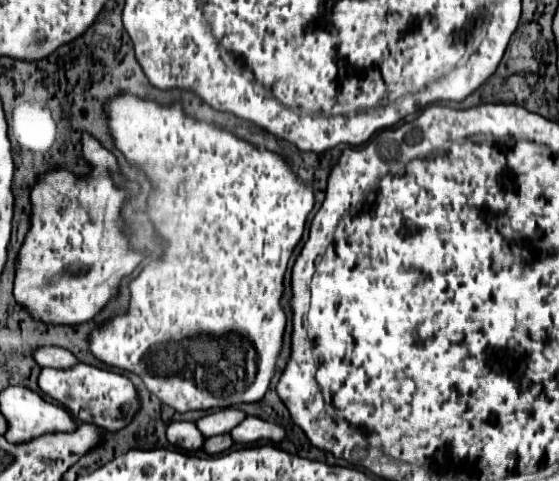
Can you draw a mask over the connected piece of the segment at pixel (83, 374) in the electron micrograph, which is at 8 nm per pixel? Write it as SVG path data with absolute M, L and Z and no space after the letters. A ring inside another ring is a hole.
M76 363L68 369L44 367L38 375L38 387L52 399L66 405L72 411L72 415L76 415L76 419L80 419L82 423L92 423L110 431L126 427L132 421L132 415L138 407L136 389L128 377L86 363Z

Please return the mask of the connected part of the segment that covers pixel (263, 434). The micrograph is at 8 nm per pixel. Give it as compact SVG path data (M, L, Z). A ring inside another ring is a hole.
M248 415L242 423L238 423L230 431L230 437L234 439L234 443L254 443L254 441L262 441L262 439L280 443L284 439L284 429L280 425L264 421L260 417Z

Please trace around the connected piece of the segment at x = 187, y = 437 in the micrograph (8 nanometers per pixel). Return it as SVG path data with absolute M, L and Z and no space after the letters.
M180 421L180 423L170 423L166 429L166 437L172 445L186 449L186 451L198 451L200 443L204 443L204 437L198 433L194 423Z

